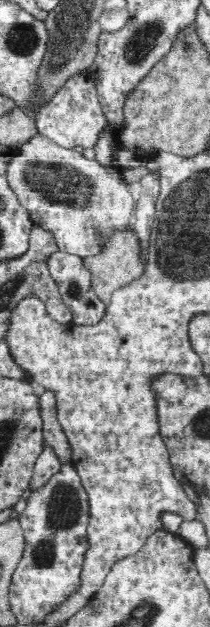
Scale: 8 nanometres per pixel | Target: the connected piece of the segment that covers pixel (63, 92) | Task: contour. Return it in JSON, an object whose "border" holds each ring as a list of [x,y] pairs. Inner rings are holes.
{"border":[[[88,73],[71,76],[55,92],[55,96],[36,111],[36,120],[37,133],[41,133],[43,137],[51,139],[63,148],[75,148],[75,146],[92,148],[97,144],[103,128],[109,125],[101,104],[98,102],[96,84]]]}

